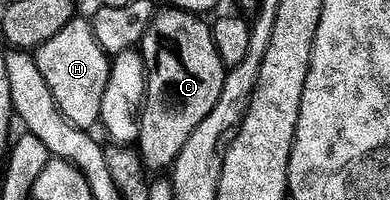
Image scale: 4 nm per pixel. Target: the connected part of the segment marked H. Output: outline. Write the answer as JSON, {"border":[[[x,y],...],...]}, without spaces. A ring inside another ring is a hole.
{"border":[[[73,20],[56,36],[52,36],[43,46],[38,47],[36,57],[40,72],[44,72],[44,80],[48,80],[48,88],[52,88],[52,98],[56,100],[58,109],[62,112],[62,117],[84,131],[93,131],[95,129],[93,126],[96,126],[102,112],[102,97],[110,79],[112,65],[108,55],[99,48],[98,41],[94,38],[93,29],[87,23],[85,26],[80,20]]]}

